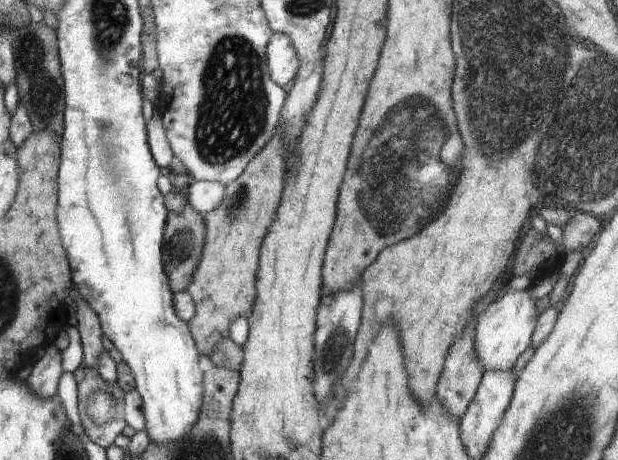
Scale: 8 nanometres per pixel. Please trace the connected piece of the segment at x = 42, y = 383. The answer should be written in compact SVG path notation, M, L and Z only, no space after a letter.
M55 345L46 348L45 355L37 361L26 380L27 385L40 395L41 399L53 400L56 397L59 378L63 373L60 353Z

